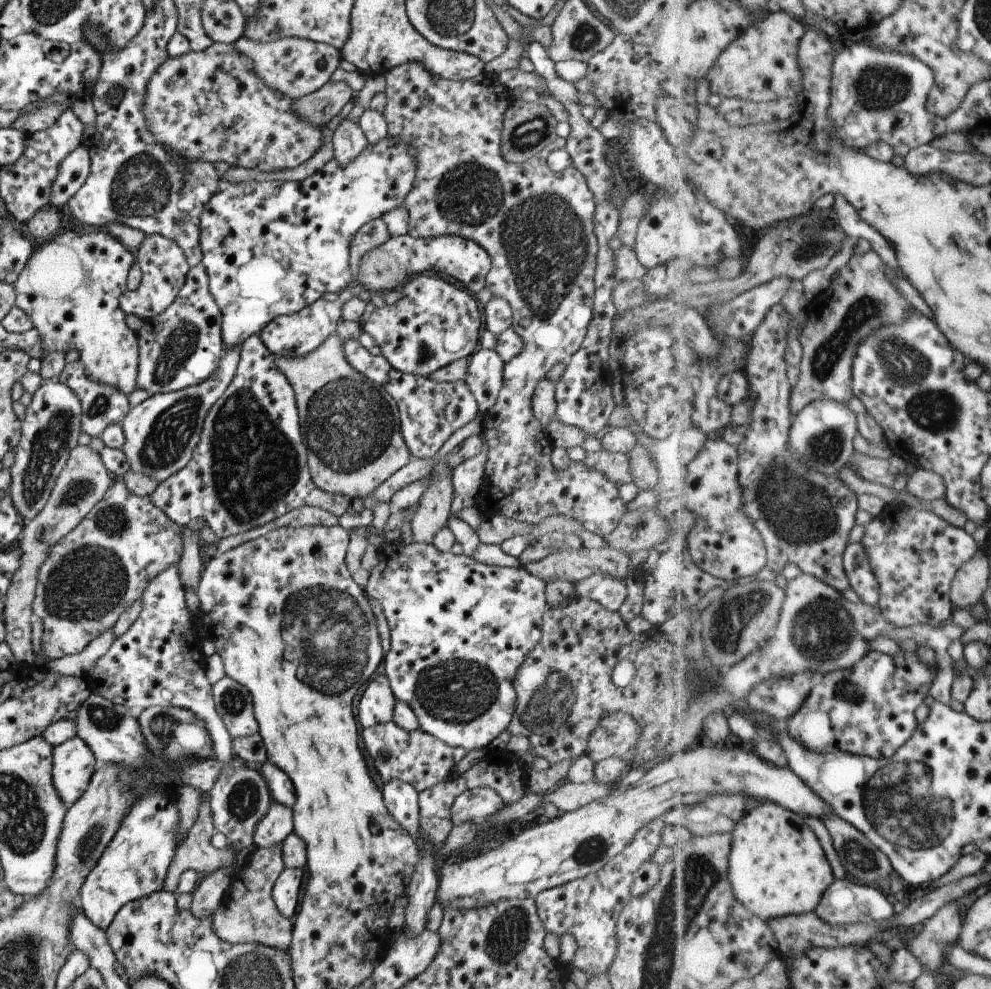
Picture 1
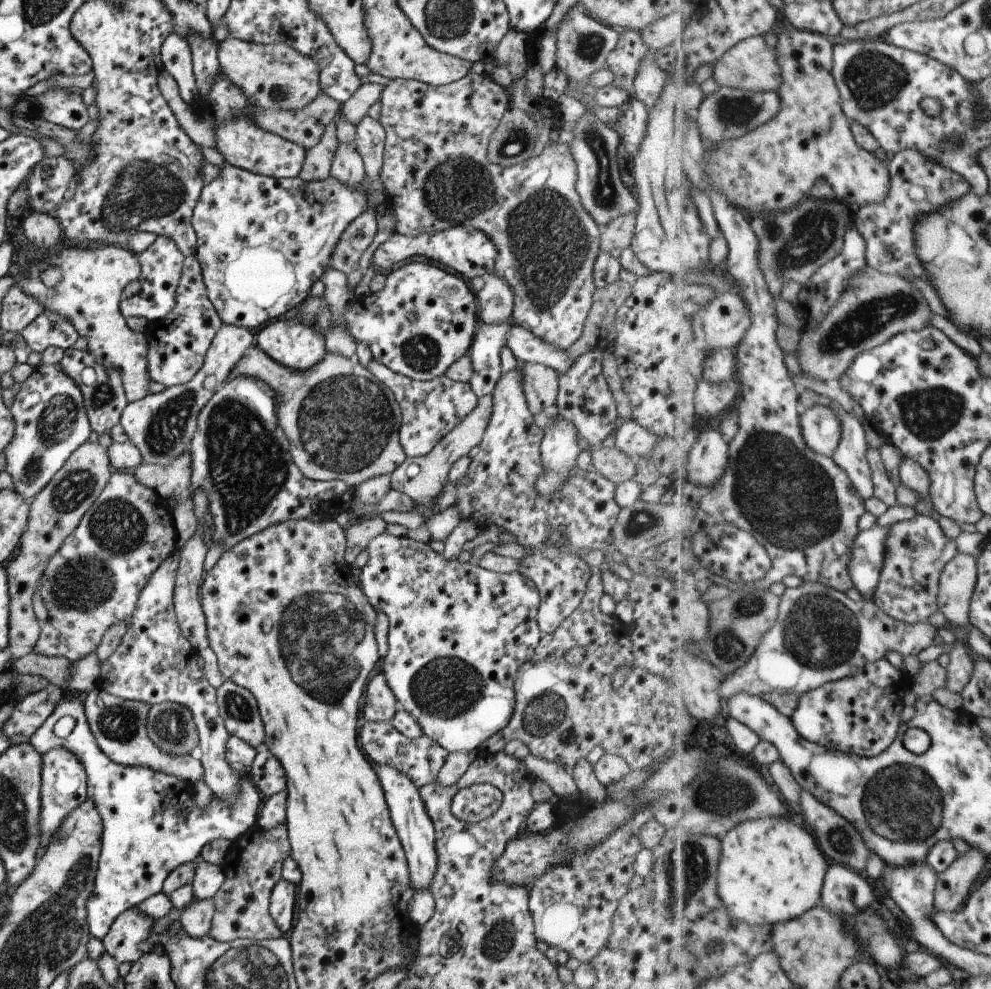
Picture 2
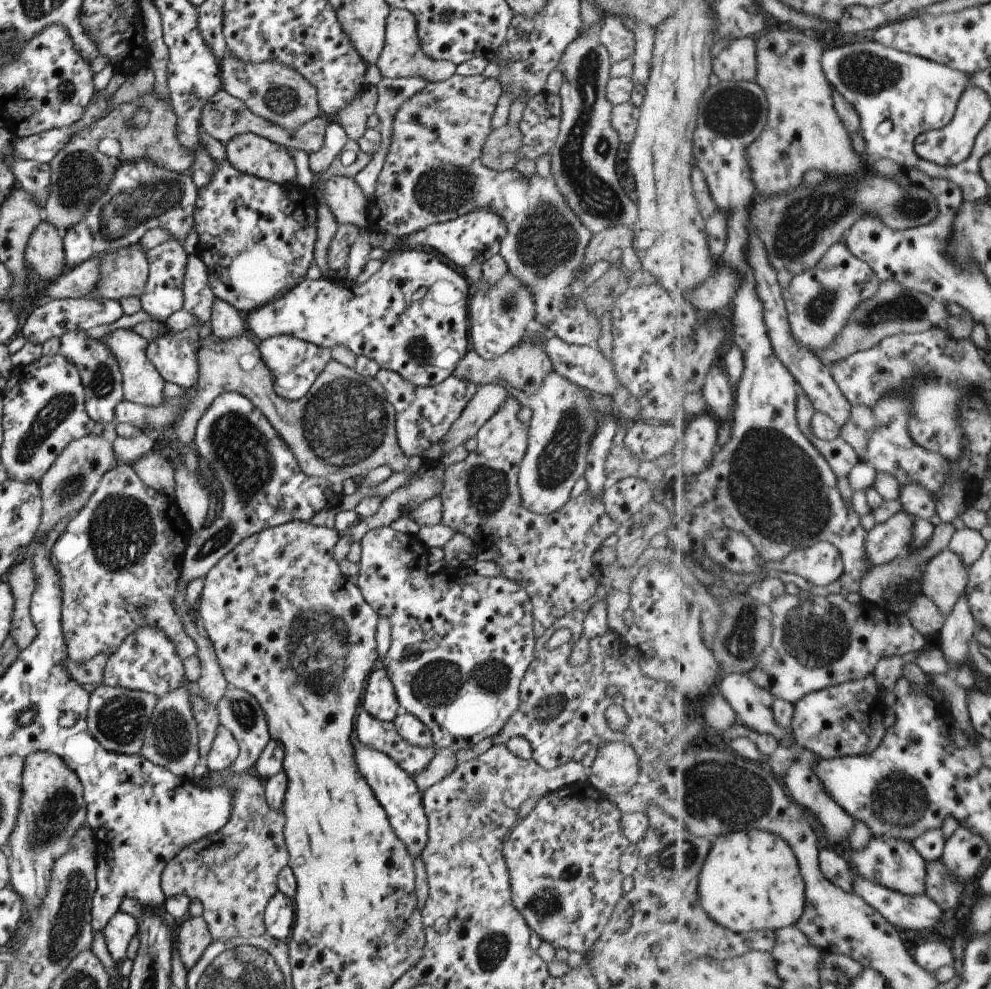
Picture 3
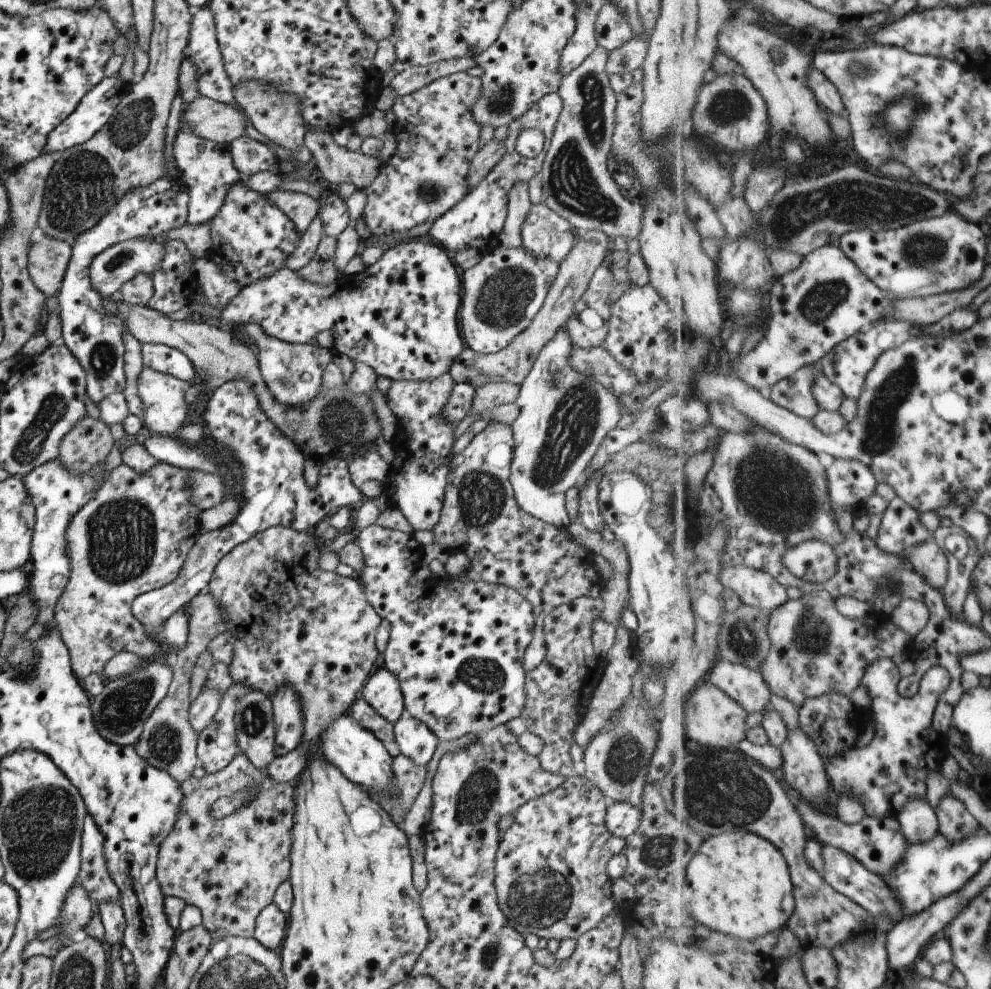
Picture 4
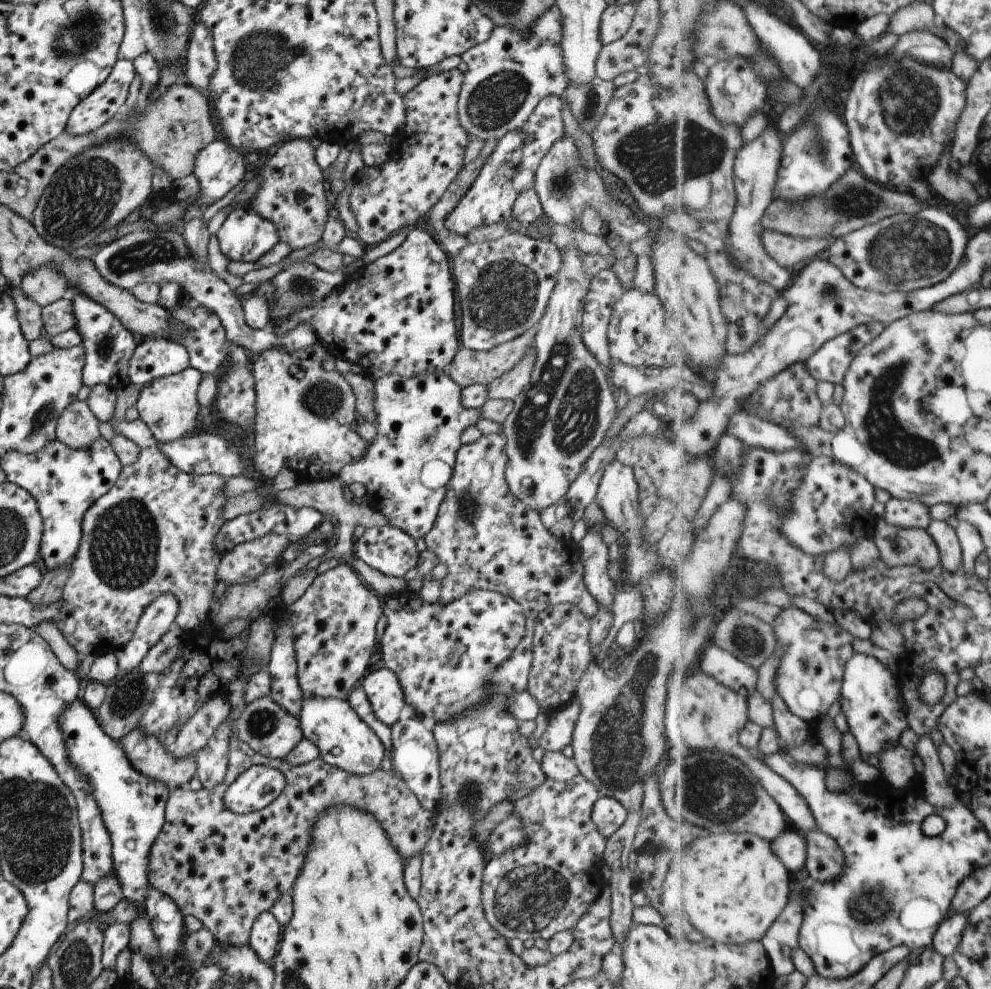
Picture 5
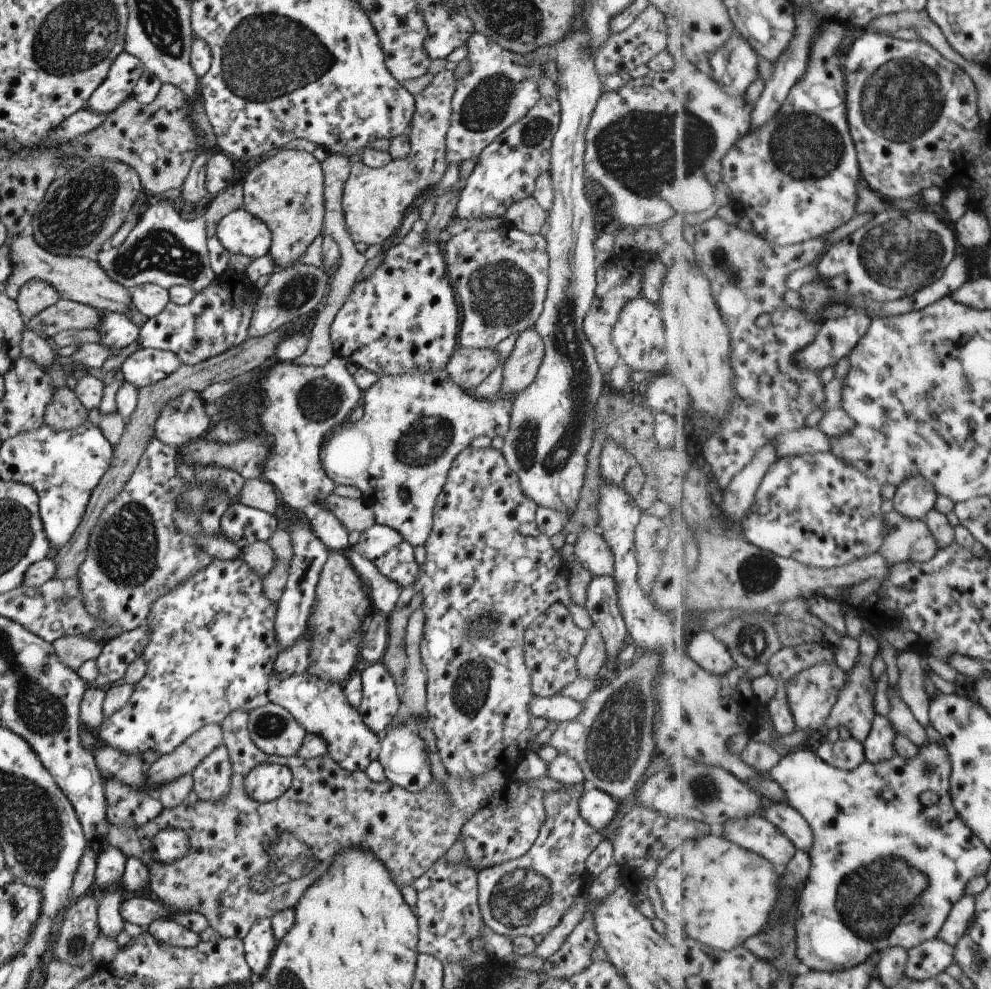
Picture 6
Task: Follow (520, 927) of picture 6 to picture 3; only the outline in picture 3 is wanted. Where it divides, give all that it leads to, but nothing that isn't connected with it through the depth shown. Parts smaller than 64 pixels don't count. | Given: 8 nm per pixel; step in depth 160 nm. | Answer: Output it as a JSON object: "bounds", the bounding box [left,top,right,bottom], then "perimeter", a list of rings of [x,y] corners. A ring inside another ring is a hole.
{"bounds":[502,780,629,955],"perimeter":[[[587,780],[581,784],[573,783],[559,790],[551,791],[547,795],[544,795],[543,798],[540,798],[535,808],[526,817],[523,817],[514,824],[514,827],[507,834],[502,844],[502,853],[510,878],[512,903],[519,911],[519,914],[525,919],[527,926],[537,934],[541,941],[550,944],[554,950],[563,948],[563,950],[567,950],[569,953],[579,952],[581,955],[589,952],[592,944],[602,933],[614,906],[623,895],[622,878],[624,876],[621,875],[617,866],[619,864],[619,856],[629,846],[629,842],[621,832],[619,814],[619,810],[615,807],[615,804],[612,804],[610,799],[605,797],[604,794],[601,794],[597,789],[594,789]]]}

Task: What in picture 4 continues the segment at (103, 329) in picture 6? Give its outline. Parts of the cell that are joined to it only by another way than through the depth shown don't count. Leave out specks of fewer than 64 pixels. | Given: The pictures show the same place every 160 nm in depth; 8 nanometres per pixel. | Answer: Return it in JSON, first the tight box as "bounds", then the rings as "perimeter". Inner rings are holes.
{"bounds":[55,177,187,405],"perimeter":[[[159,177],[149,186],[133,188],[123,194],[123,198],[119,198],[115,206],[111,206],[111,210],[95,226],[81,232],[71,245],[69,264],[55,295],[61,318],[61,339],[65,348],[83,368],[85,395],[95,405],[107,394],[121,393],[125,387],[123,323],[115,314],[111,316],[103,310],[104,298],[91,288],[93,284],[89,282],[89,264],[99,252],[110,245],[131,238],[161,240],[169,230],[183,227],[187,222],[187,214],[187,186],[179,177]]]}

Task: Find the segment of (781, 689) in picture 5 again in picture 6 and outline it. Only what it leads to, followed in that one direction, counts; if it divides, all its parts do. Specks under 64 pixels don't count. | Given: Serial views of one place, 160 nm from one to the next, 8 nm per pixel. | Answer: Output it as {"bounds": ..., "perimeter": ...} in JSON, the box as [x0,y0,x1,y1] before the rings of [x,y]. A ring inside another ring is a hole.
{"bounds":[787,661,848,731],"perimeter":[[[823,661],[800,671],[789,680],[787,689],[788,701],[791,712],[797,722],[797,730],[804,731],[821,730],[829,725],[829,718],[834,706],[838,704],[839,693],[848,685],[848,674],[837,662]]]}

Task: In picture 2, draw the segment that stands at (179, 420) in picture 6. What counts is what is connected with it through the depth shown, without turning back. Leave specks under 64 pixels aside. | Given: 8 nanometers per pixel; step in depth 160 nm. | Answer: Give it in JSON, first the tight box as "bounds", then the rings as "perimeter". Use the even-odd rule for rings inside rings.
{"bounds":[19,245,150,402],"perimeter":[[[99,245],[95,248],[83,246],[69,246],[59,248],[55,254],[51,254],[45,260],[35,262],[35,268],[29,268],[19,278],[19,288],[30,297],[40,303],[41,310],[54,313],[65,319],[75,330],[78,336],[85,338],[86,351],[91,354],[93,360],[105,370],[112,369],[119,372],[122,387],[127,402],[139,400],[148,394],[147,387],[150,378],[146,371],[147,343],[142,333],[136,333],[127,326],[126,319],[121,314],[118,304],[122,296],[123,287],[135,279],[138,280],[140,266],[135,253],[124,250],[117,245]],[[51,268],[59,272],[59,282],[55,286],[47,286],[47,278],[51,280]]]}

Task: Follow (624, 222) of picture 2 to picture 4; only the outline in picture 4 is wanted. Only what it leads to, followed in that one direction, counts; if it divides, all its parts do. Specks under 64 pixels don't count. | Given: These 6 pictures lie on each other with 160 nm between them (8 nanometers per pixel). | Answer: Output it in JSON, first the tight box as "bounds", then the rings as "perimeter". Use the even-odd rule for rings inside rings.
{"bounds":[448,229,611,389],"perimeter":[[[592,229],[581,232],[577,238],[577,244],[567,252],[565,258],[558,264],[556,276],[553,278],[547,295],[529,325],[519,332],[509,344],[495,353],[480,354],[468,347],[463,348],[448,371],[453,383],[468,383],[473,386],[473,389],[491,382],[521,385],[529,368],[535,362],[539,350],[572,316],[574,306],[582,299],[584,291],[589,287],[591,276],[605,258],[605,251],[610,247],[611,241],[611,238],[603,234],[601,230]]]}

